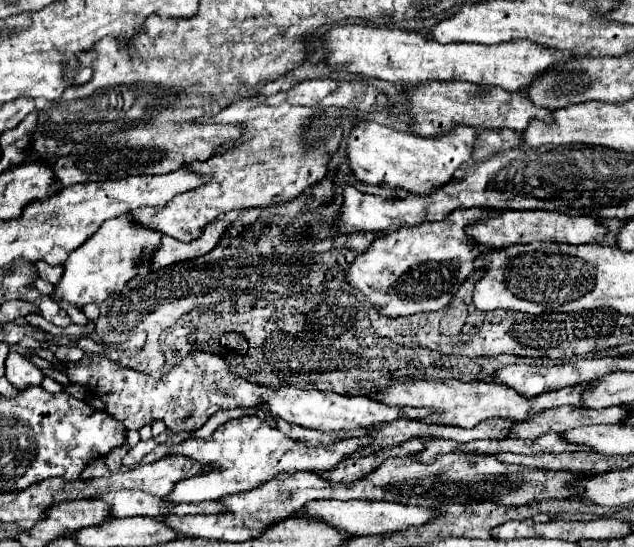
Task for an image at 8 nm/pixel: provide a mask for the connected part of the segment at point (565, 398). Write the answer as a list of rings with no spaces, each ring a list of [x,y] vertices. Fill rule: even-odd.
[[[423,379],[423,381],[407,381],[401,385],[393,385],[385,389],[379,397],[379,401],[387,405],[399,405],[399,407],[427,407],[437,413],[427,417],[427,423],[447,423],[447,425],[457,425],[457,427],[475,427],[477,423],[485,419],[515,419],[523,421],[529,419],[531,415],[551,409],[557,405],[581,405],[583,403],[583,391],[589,385],[573,385],[565,387],[559,391],[543,393],[539,397],[525,397],[519,395],[515,389],[499,383],[483,383],[483,381],[473,381],[473,383],[463,383],[455,379],[447,381],[437,381],[437,379]],[[441,411],[441,413],[439,413]]]

